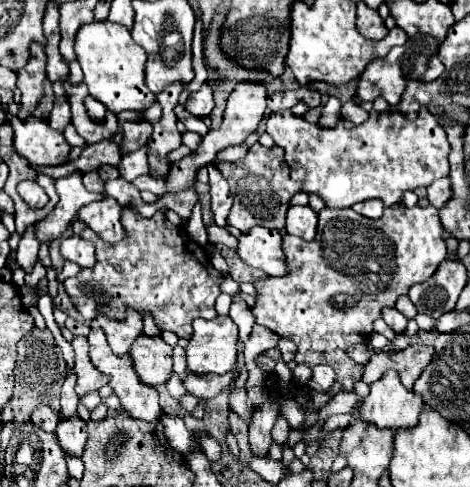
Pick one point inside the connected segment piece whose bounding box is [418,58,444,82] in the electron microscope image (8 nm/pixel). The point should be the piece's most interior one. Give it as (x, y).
(435, 68)

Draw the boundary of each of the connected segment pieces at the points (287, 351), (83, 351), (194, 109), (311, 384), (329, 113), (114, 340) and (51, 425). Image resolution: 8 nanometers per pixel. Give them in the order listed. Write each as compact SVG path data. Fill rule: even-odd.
M280 338L280 342L278 342L278 348L280 348L280 352L282 352L282 358L284 358L284 362L290 362L294 356L296 356L296 344L292 342L292 340L286 340L286 338Z
M76 336L72 340L74 352L76 352L76 360L74 360L74 372L78 376L76 382L76 394L84 396L88 392L96 392L102 386L106 386L110 380L106 378L106 374L98 372L92 364L92 360L88 358L88 340L84 336Z
M202 84L196 92L190 92L188 102L186 102L186 110L192 116L198 116L198 118L210 116L212 108L214 108L214 100L212 100L212 88L208 84Z
M314 366L312 368L312 378L308 380L308 384L304 388L310 388L310 390L316 390L316 392L328 392L332 388L336 380L336 372L330 368L330 366Z
M330 96L325 104L319 120L322 127L334 128L341 118L341 102L335 96Z
M128 310L128 318L122 322L110 320L106 316L98 316L96 320L98 320L100 328L106 332L108 344L116 354L128 354L134 340L144 334L142 316L138 312L132 312L132 310Z
M38 406L34 412L32 412L32 422L36 426L40 426L44 432L54 432L54 428L58 426L58 412L54 412L52 408L48 406Z

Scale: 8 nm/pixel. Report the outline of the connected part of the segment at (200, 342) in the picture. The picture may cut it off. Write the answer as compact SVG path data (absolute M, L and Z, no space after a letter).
M230 316L194 320L194 336L186 346L188 370L194 374L226 374L236 364L238 326Z

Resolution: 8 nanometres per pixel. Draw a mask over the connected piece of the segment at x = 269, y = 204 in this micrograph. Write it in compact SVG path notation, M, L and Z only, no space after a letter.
M254 144L246 158L240 162L222 164L220 170L224 178L230 182L230 190L234 196L234 204L228 216L228 224L234 226L240 232L248 232L254 226L266 226L274 230L284 230L286 226L286 212L290 208L290 198L302 190L302 184L296 180L290 180L288 166L284 162L282 148L264 148L262 144Z

